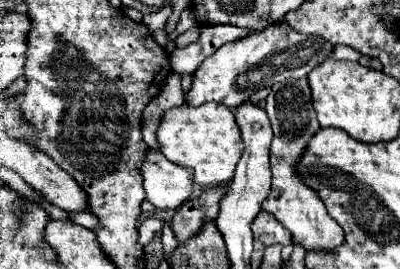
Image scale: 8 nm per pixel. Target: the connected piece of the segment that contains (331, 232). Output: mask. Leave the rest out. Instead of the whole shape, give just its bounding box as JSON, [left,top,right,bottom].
[263,78,345,252]

